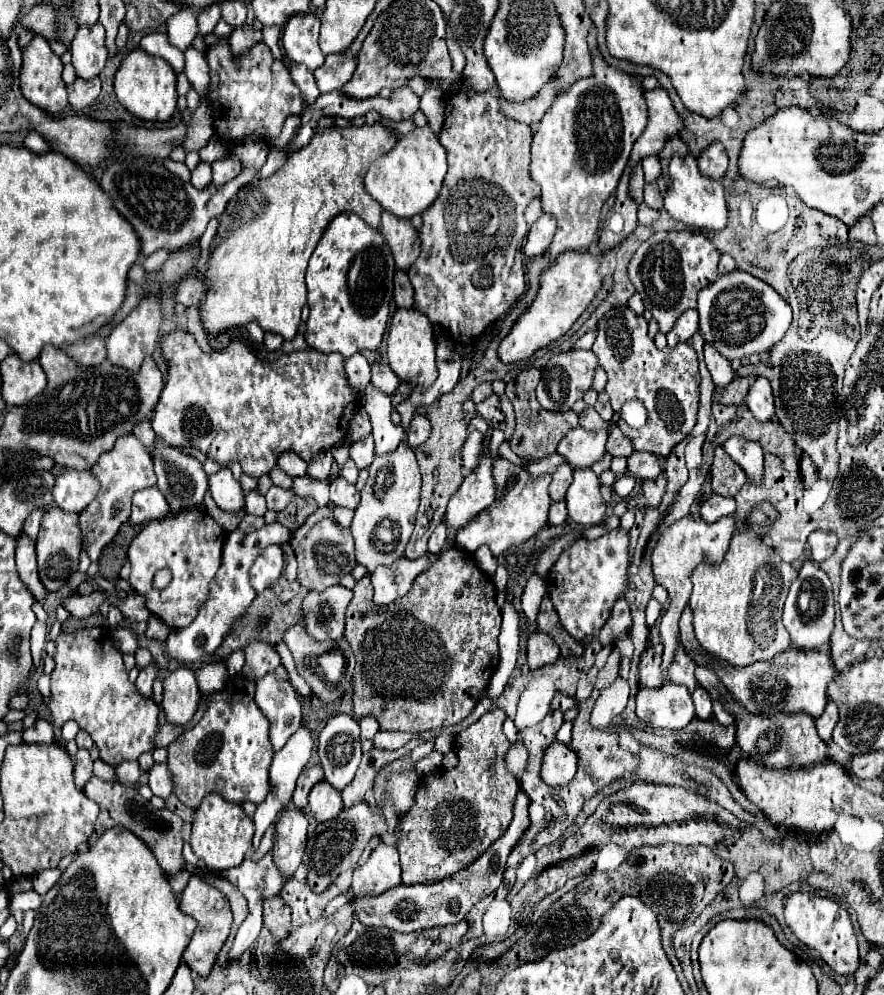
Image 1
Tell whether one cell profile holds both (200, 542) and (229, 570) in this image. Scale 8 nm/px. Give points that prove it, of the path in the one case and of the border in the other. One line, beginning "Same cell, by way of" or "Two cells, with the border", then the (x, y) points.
Two cells, with the border (175, 629), (190, 625), (199, 613), (201, 606), (204, 606), (204, 603), (208, 600), (209, 584), (220, 568), (227, 533)

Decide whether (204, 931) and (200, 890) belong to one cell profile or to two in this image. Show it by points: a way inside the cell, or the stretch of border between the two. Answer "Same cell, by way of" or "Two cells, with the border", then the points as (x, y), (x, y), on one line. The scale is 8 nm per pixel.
Same cell, by way of (203, 911)

